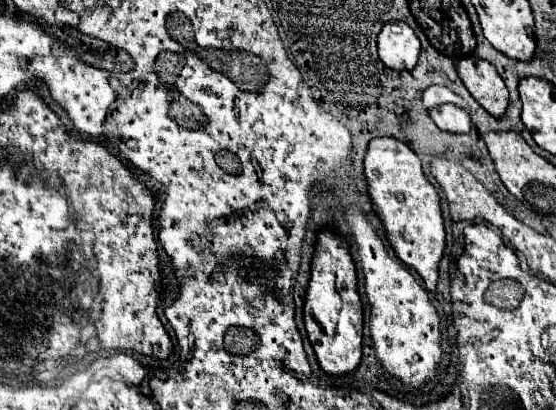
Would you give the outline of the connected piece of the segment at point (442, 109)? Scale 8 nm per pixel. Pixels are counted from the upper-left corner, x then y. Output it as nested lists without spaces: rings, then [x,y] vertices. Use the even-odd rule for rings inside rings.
[[[445,103],[439,107],[433,107],[429,111],[431,119],[435,121],[435,125],[443,131],[449,133],[469,133],[469,125],[471,125],[471,117],[463,107]]]

